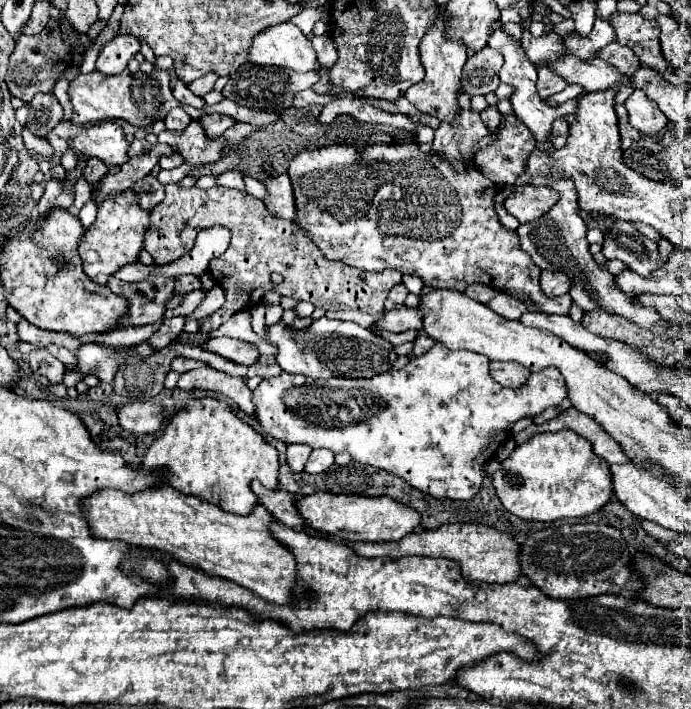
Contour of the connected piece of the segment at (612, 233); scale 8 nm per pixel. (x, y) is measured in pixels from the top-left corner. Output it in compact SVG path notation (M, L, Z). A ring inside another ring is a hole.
M613 220L611 226L603 230L603 236L605 240L601 254L607 260L617 258L643 278L649 278L657 270L657 260L659 260L657 244L645 238L633 224L623 220Z

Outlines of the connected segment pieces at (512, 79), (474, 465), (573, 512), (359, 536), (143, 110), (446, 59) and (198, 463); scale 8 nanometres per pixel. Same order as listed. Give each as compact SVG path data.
M497 22L497 24L493 26L491 38L489 38L489 48L495 48L495 50L503 52L503 56L505 56L505 64L501 66L499 76L501 76L501 82L511 84L511 86L515 88L515 94L511 96L511 104L513 104L513 110L515 110L517 118L535 134L535 138L537 138L537 148L551 152L553 148L551 148L551 144L549 144L547 138L549 138L549 130L551 130L553 120L555 120L557 116L575 113L575 110L577 110L577 100L581 94L564 102L557 108L547 106L547 104L539 98L537 88L535 88L535 82L537 82L537 66L527 58L527 54L523 52L521 44L519 44L517 40L513 40L511 36L507 36L507 34L501 30L501 22Z
M435 342L435 346L429 352L425 352L423 356L417 356L417 358L409 360L401 370L393 370L391 368L387 372L375 374L373 378L359 378L359 380L355 380L355 378L329 378L327 382L319 382L319 380L307 378L303 374L281 372L275 378L265 378L259 384L259 388L255 390L255 394L253 394L253 402L257 406L257 420L261 422L261 426L265 428L265 432L271 434L273 438L277 438L277 440L281 440L285 444L307 444L311 448L327 448L333 454L349 452L351 458L357 460L357 462L361 462L361 464L369 464L369 466L375 466L379 470L387 470L387 472L391 472L391 474L407 480L413 488L423 490L425 494L429 494L433 498L449 498L449 500L469 500L469 498L475 496L475 492L479 492L481 482L485 478L481 468L493 456L493 448L497 450L501 446L501 442L507 440L513 422L517 422L519 418L525 418L525 416L531 416L533 418L539 412L543 412L545 408L561 404L565 398L567 398L567 384L565 384L561 372L555 366L549 366L549 368L545 368L541 372L531 372L529 380L523 386L519 386L519 388L507 388L507 386L497 384L491 378L491 374L489 374L489 360L483 354L475 354L471 350L449 350L441 342Z
M559 430L555 434L541 432L529 438L525 444L517 446L509 458L501 462L501 470L493 474L493 488L501 504L515 516L523 520L551 522L557 518L579 518L597 512L613 496L613 482L609 464L593 452L589 440L581 438L573 430Z
M315 492L295 500L297 512L305 520L305 526L319 530L325 536L335 536L349 542L385 542L401 540L419 526L419 516L409 506L399 506L391 498L363 498L363 496L337 496L327 492Z
M159 68L145 76L141 76L141 72L131 74L129 70L123 70L117 76L105 76L97 70L89 74L79 74L69 86L69 96L75 108L75 116L71 120L73 124L95 124L121 118L127 120L131 126L147 128L157 120L163 120L171 108L179 106L179 102L175 102L173 98L169 72Z
M439 10L431 30L421 38L419 44L419 56L421 64L425 68L425 78L423 82L415 84L411 90L407 90L407 100L419 108L421 112L437 114L439 120L451 120L457 114L457 96L461 92L461 70L463 64L467 62L467 46L461 40L451 40L447 38L447 16L443 10Z
M215 398L187 402L149 446L141 464L145 470L167 468L167 484L235 514L249 514L255 508L255 494L249 488L253 478L258 478L267 489L277 489L277 450L245 424L227 402Z

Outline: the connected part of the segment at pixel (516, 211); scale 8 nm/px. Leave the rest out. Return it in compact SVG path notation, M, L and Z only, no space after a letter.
M523 186L517 188L507 200L505 208L511 216L515 216L521 224L527 224L531 220L541 218L555 206L559 200L559 192L549 186Z

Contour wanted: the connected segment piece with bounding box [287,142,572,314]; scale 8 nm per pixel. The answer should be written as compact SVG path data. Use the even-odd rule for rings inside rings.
M395 142L395 144L373 144L373 146L365 146L363 150L355 150L355 146L351 144L331 144L331 146L323 146L323 148L315 148L315 150L303 150L299 152L291 162L289 162L289 170L287 170L291 184L293 184L293 194L295 194L295 224L301 226L305 230L305 234L319 246L319 250L325 254L325 258L329 260L341 260L347 266L359 268L359 270L385 270L385 268L395 268L401 274L415 274L423 280L423 284L427 286L447 286L453 290L463 292L469 284L485 284L491 286L495 290L507 292L519 300L531 300L539 310L547 312L547 314L567 314L569 306L572 305L572 298L569 293L549 298L543 294L541 286L539 286L539 274L541 268L533 264L531 256L527 252L521 250L519 246L519 236L515 234L515 230L507 230L501 222L499 216L493 208L493 198L497 194L497 186L483 176L477 168L471 166L471 170L465 172L455 172L453 166L437 156L427 156L425 152L419 150L419 144L415 142Z

